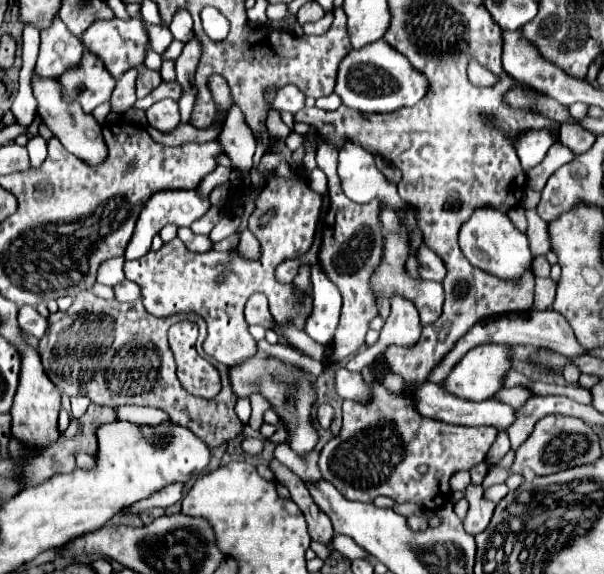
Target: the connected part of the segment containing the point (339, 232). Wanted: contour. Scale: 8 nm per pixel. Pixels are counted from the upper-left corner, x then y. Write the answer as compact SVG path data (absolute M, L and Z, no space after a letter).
M318 145L316 163L318 169L322 169L324 175L328 177L328 195L330 195L330 209L324 217L326 229L318 253L318 263L328 275L328 279L342 293L342 313L336 335L332 339L332 353L330 353L330 365L336 365L364 345L368 323L378 315L374 295L370 293L370 273L374 271L374 265L378 265L378 257L382 253L382 225L378 219L382 203L374 199L366 205L360 205L344 195L340 187L340 177L336 173L338 157L334 149L330 149L330 145Z

